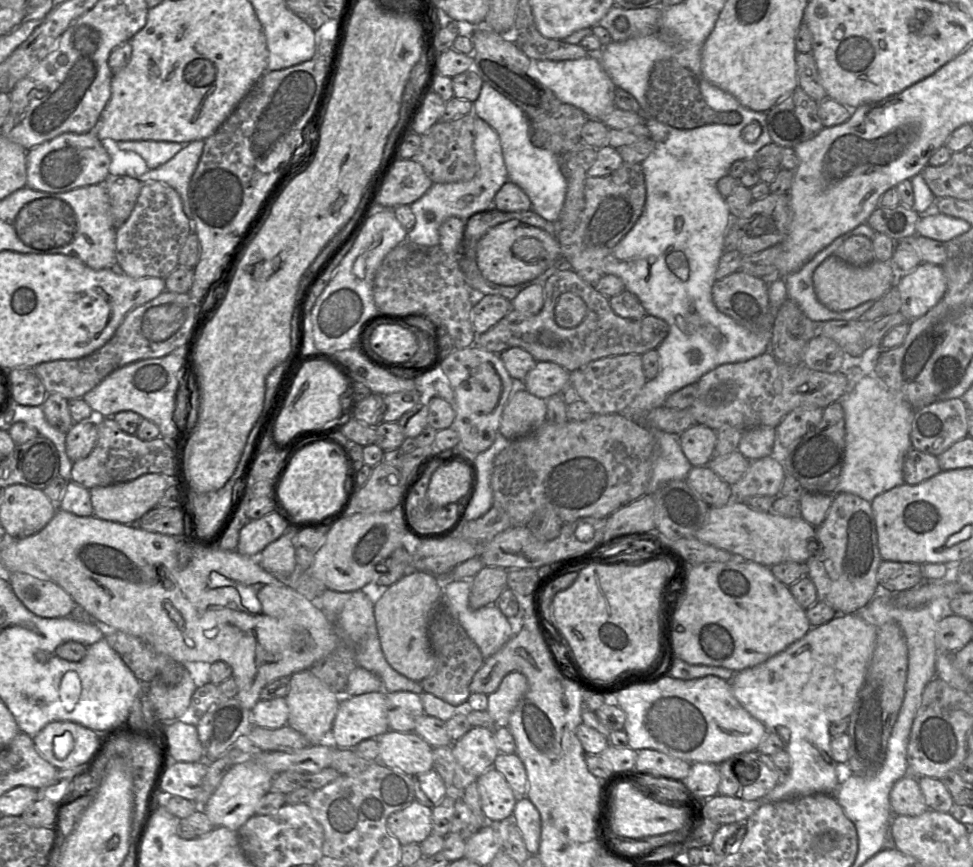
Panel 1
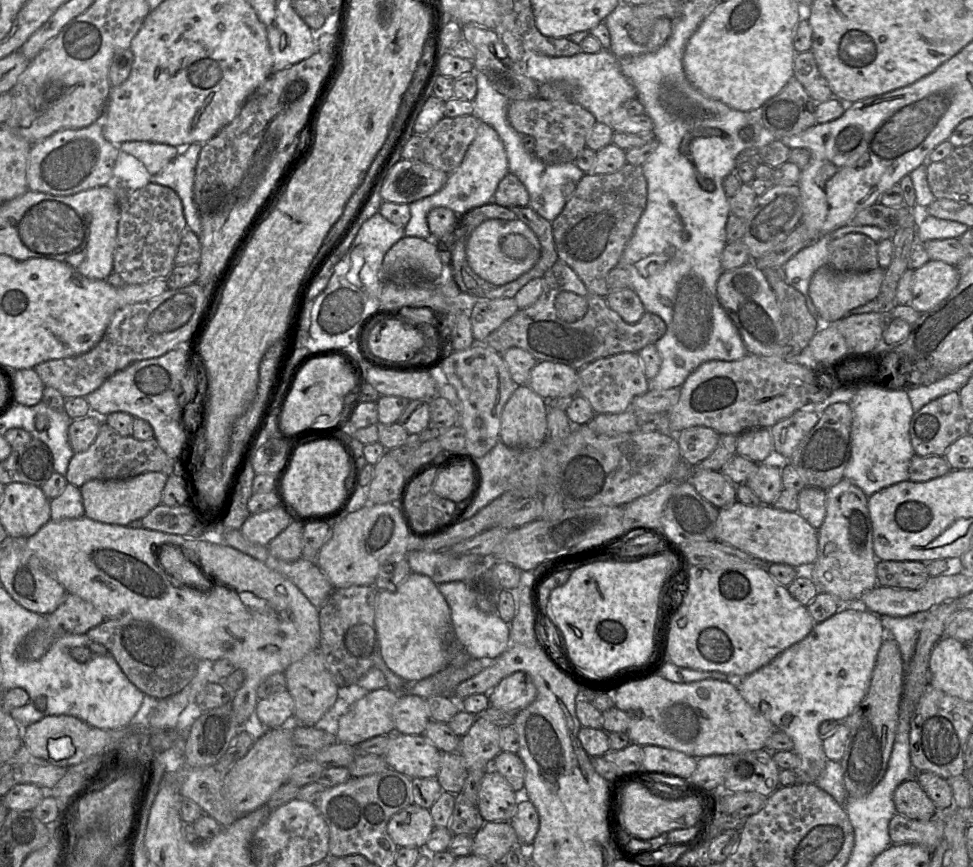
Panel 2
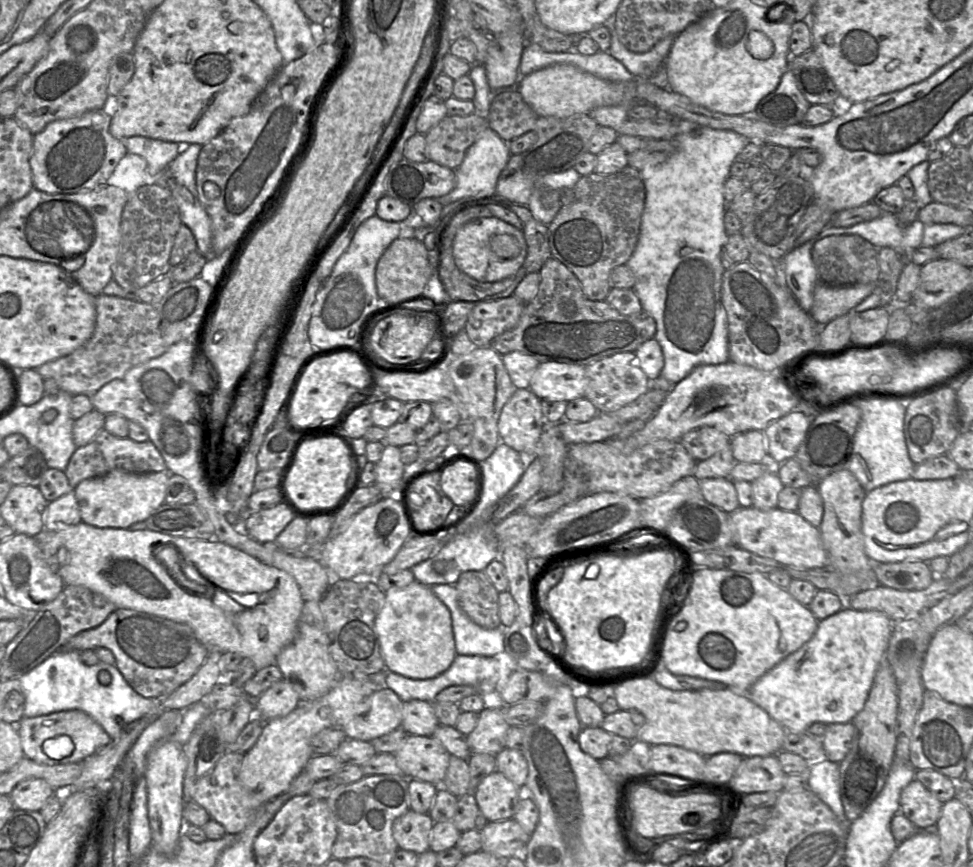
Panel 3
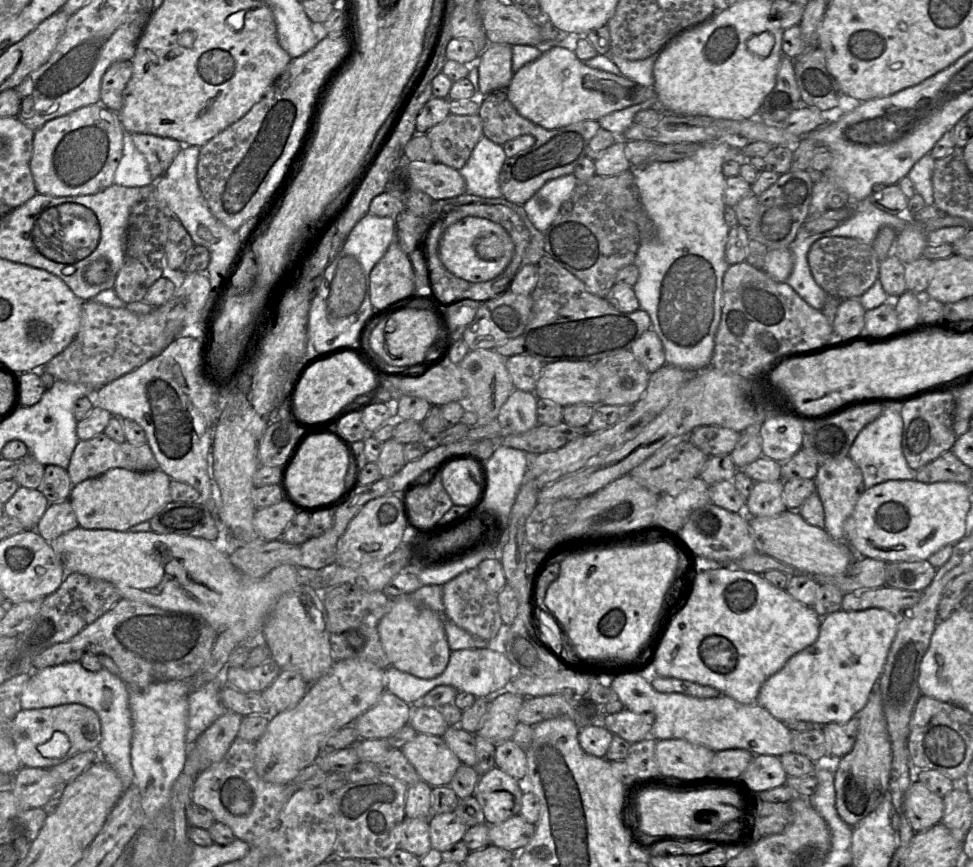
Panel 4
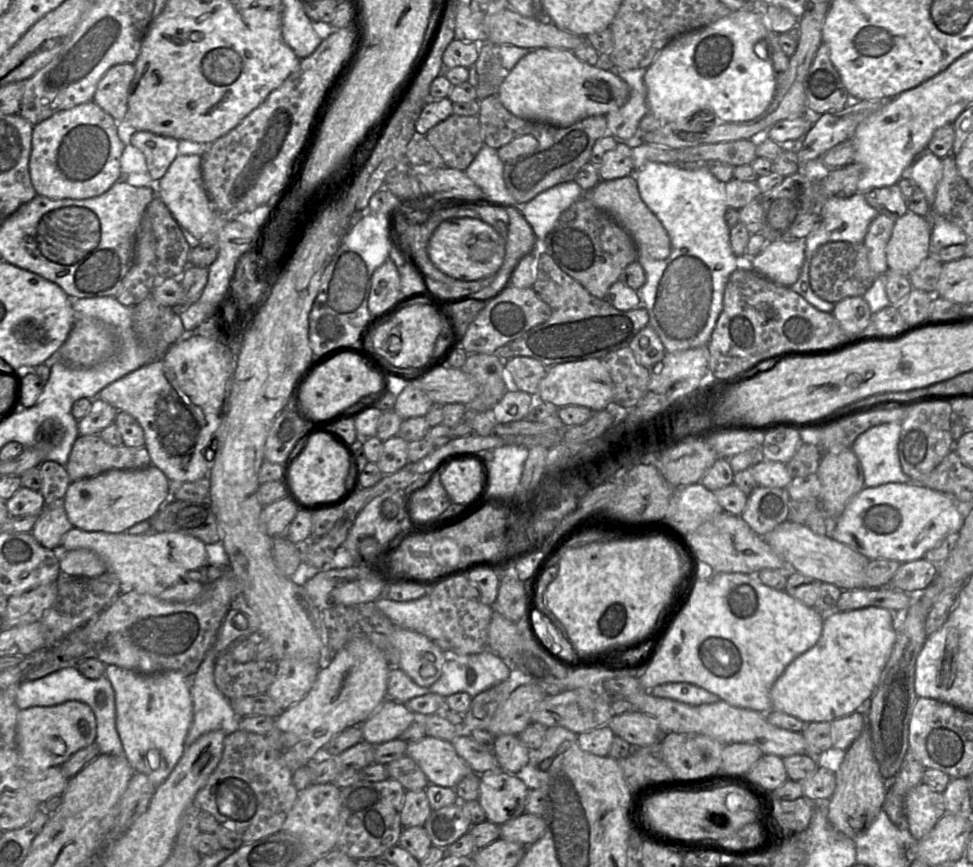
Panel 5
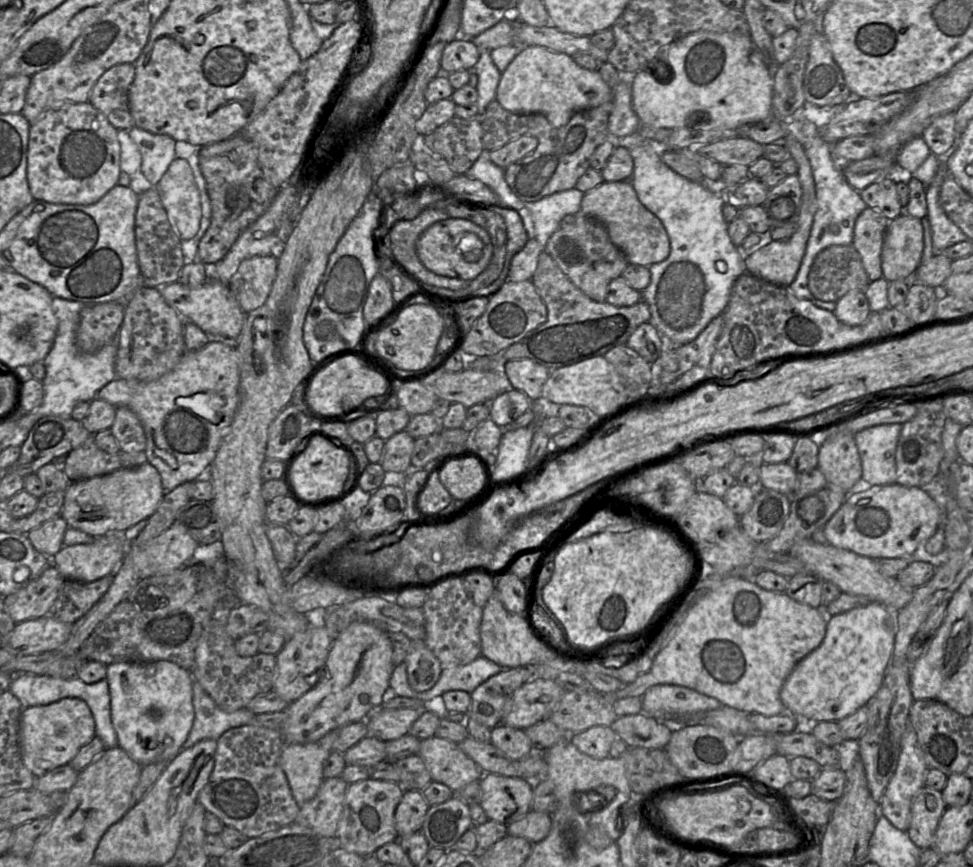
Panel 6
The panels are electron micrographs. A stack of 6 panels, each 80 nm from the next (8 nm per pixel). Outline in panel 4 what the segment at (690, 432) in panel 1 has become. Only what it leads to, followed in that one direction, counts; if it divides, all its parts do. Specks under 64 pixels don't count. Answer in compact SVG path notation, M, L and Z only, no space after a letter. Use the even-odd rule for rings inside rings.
M700 426L687 439L709 457L730 455L740 439L741 433L718 426Z

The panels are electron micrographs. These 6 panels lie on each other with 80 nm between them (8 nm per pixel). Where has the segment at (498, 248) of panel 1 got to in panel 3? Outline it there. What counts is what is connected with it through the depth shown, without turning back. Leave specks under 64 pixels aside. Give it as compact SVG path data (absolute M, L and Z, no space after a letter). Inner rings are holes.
M495 217L479 218L464 224L457 231L452 248L455 264L462 272L479 282L491 283L515 275L523 265L527 254L523 231ZM502 234L510 235L517 240L520 252L516 257L504 259L492 250L491 239Z

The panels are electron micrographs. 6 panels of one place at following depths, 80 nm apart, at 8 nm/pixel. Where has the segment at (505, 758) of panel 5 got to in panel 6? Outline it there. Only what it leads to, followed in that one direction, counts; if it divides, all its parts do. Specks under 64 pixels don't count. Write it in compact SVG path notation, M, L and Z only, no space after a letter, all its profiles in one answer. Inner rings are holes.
M499 724L491 729L492 745L498 748L506 757L519 760L531 754L532 744L525 729L518 729Z

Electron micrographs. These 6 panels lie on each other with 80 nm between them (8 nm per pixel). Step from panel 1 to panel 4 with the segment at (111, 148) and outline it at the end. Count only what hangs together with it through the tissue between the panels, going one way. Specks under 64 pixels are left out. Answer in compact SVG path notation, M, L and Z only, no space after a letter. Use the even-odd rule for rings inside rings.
M131 134L123 137L123 156L114 174L114 184L125 187L143 187L153 184L147 161L134 146Z

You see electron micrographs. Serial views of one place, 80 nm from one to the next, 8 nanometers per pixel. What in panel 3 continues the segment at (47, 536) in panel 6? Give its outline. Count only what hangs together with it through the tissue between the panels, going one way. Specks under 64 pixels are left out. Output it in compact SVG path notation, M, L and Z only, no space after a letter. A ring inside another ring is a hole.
M74 491L49 502L44 516L44 529L54 531L81 522L78 503Z

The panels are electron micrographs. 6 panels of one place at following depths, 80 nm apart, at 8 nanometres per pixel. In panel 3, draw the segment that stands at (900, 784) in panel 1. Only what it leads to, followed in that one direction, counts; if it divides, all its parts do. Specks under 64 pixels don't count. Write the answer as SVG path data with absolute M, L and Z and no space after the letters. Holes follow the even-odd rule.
M916 778L901 791L900 812L919 830L935 828L942 805L943 803Z

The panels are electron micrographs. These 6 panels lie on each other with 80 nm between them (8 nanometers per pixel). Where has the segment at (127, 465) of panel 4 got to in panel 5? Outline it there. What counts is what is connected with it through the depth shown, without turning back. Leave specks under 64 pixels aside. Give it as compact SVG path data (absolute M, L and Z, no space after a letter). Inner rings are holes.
M99 434L81 436L74 442L65 469L71 482L109 470L135 470L152 465L143 447L111 446Z

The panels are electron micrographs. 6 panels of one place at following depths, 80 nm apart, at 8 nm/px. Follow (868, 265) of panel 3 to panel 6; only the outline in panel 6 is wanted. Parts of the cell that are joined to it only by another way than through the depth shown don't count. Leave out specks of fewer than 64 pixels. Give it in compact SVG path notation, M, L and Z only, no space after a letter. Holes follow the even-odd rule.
M852 245L823 249L815 257L808 276L811 293L826 302L837 302L853 290L865 290L869 283L861 256Z

